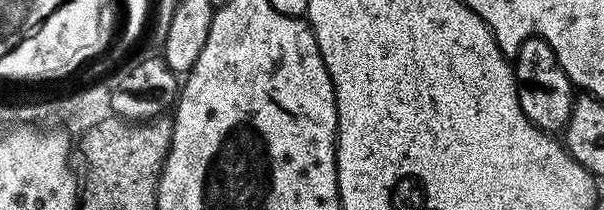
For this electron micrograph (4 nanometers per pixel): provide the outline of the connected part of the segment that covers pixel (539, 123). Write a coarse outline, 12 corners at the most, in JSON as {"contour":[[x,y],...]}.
{"contour":[[527,38],[514,56],[518,104],[563,131],[574,87],[554,48]]}

